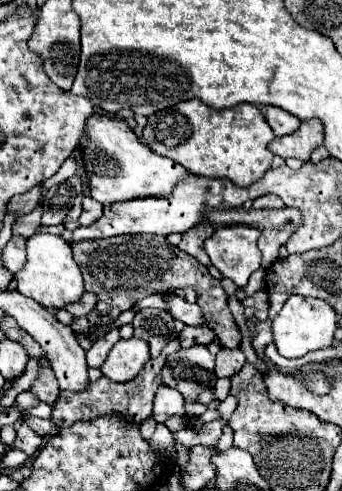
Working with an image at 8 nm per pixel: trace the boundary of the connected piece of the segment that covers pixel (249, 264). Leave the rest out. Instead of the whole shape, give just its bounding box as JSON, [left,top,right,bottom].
[205,227,261,287]

